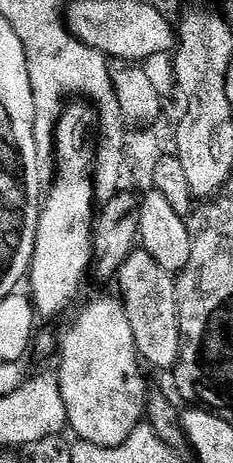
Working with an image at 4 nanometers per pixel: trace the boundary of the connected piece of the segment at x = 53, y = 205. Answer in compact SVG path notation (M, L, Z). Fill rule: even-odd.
M75 101L64 106L59 123L55 126L57 174L51 192L48 195L46 192L41 203L35 252L29 272L29 298L42 318L44 315L51 319L61 314L78 297L83 278L88 278L92 270L92 232L97 218L97 202L92 179L93 155L90 150L83 150L87 147L87 134L96 123L96 112L86 102Z

